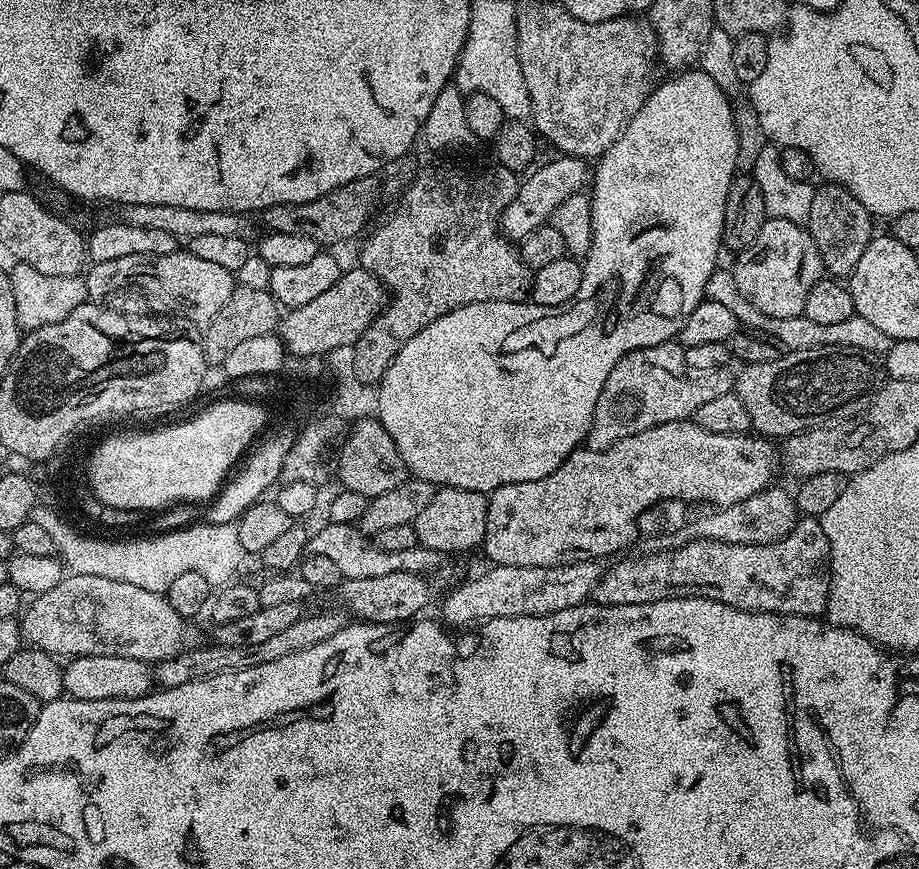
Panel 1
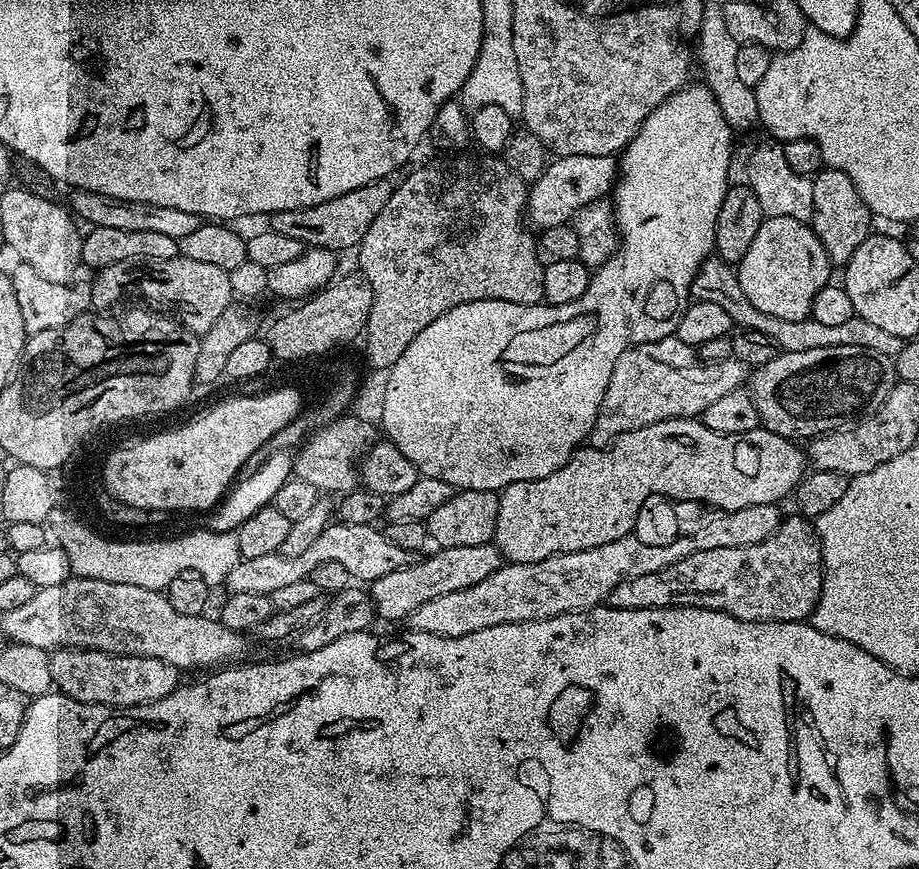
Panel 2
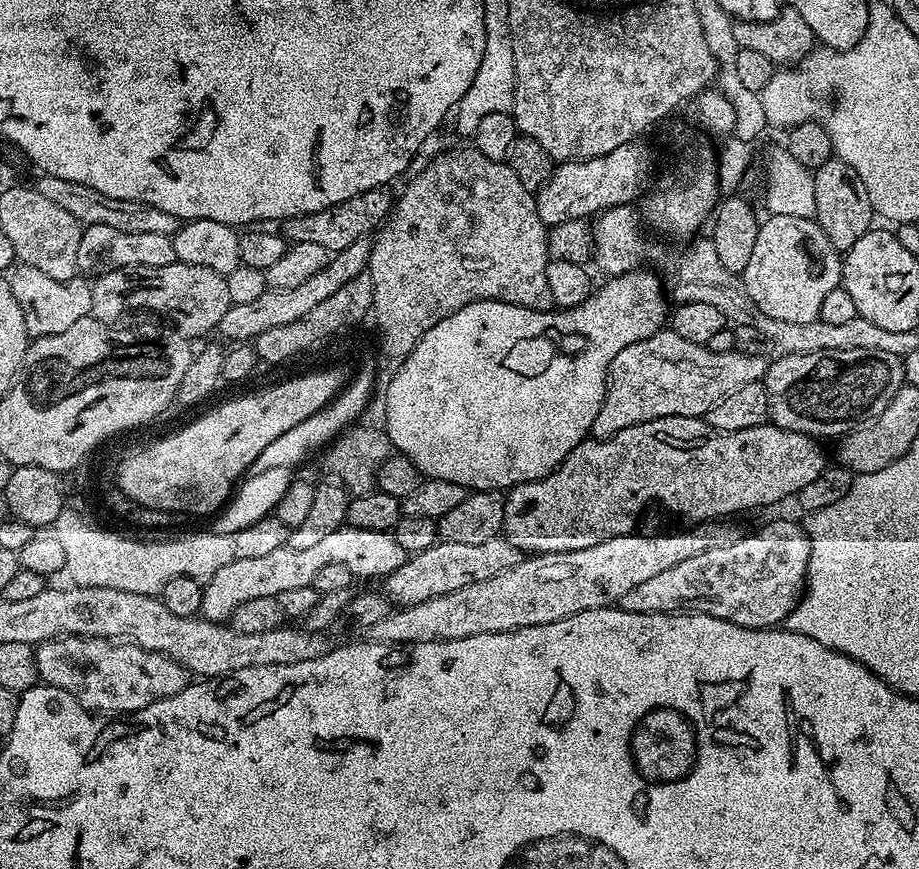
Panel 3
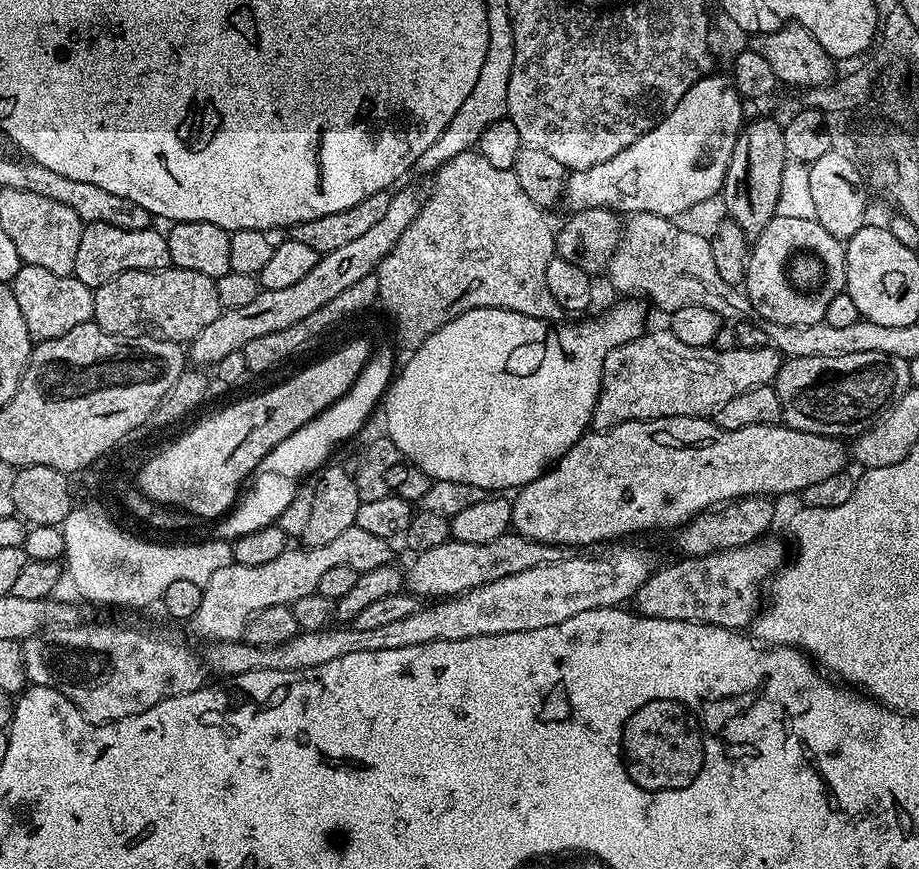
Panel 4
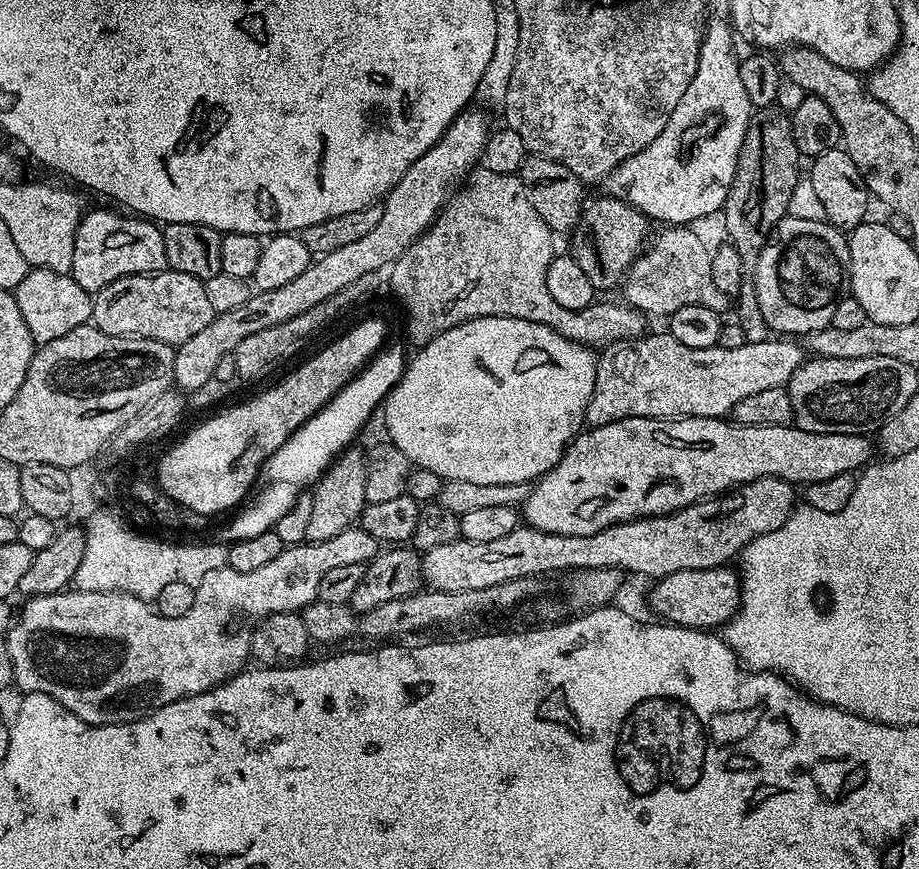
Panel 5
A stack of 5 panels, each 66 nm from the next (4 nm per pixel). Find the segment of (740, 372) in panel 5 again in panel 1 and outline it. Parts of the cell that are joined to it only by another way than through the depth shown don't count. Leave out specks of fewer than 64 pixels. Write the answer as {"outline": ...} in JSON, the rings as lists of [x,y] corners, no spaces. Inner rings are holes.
{"outline":[[[669,342],[634,350],[620,359],[614,366],[614,370],[610,370],[610,378],[606,378],[606,386],[602,386],[602,394],[598,394],[598,402],[594,406],[592,415],[592,425],[588,431],[587,447],[601,452],[622,442],[622,438],[642,434],[642,430],[650,430],[666,422],[695,417],[698,406],[733,391],[734,376],[727,367],[714,370],[691,369],[687,365],[684,351],[685,349],[679,343]]]}

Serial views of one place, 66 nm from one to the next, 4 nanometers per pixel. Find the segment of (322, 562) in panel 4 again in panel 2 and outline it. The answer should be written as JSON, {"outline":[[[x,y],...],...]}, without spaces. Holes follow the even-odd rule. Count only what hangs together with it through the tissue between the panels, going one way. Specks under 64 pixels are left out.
{"outline":[[[330,522],[318,534],[318,539],[302,554],[295,558],[286,558],[280,552],[265,554],[262,558],[246,558],[239,560],[230,570],[226,581],[229,593],[238,594],[266,594],[271,596],[274,590],[287,586],[290,582],[302,582],[309,579],[314,566],[322,562],[338,562],[346,566],[349,577],[356,582],[371,582],[378,578],[386,578],[393,570],[402,570],[406,565],[413,563],[413,553],[402,550],[402,546],[394,546],[390,538],[379,527],[367,524],[366,526],[350,526],[339,522]]]}

